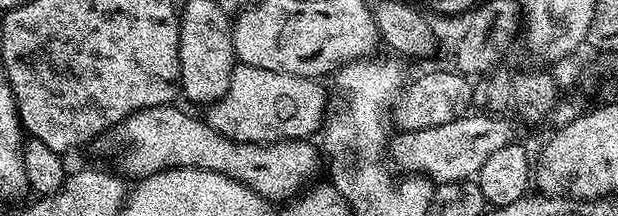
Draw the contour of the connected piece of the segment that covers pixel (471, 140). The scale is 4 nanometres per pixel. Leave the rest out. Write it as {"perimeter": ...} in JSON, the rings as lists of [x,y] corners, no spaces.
{"perimeter":[[[464,114],[445,126],[429,126],[429,130],[399,132],[389,142],[389,154],[395,157],[403,174],[422,174],[435,184],[470,180],[478,177],[489,154],[497,154],[501,146],[516,143],[515,128],[503,116],[471,116]]]}

